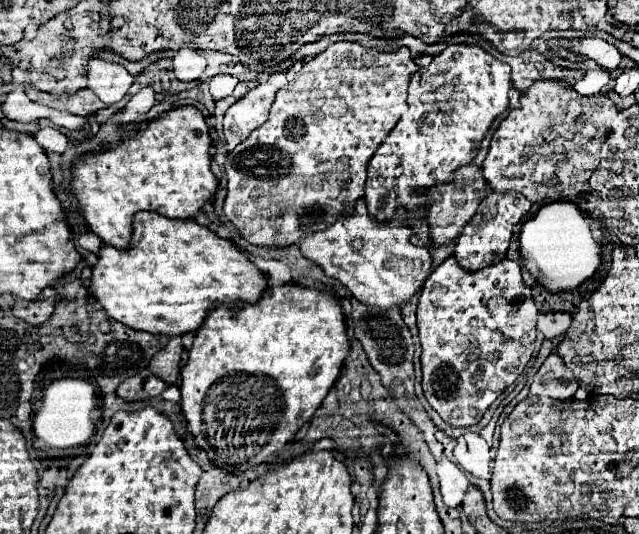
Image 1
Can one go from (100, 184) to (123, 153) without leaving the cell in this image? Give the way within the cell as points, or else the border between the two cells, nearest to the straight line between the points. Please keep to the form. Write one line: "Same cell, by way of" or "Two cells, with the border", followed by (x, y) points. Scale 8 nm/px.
Same cell, by way of (103, 183)

